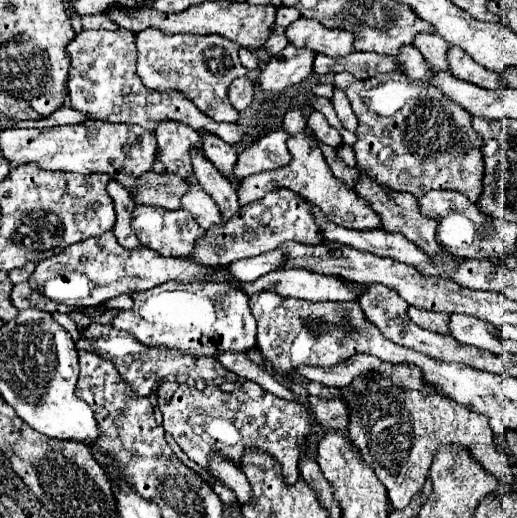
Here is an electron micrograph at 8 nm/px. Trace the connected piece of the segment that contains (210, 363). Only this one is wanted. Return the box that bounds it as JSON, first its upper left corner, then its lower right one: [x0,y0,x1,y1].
[76,324,236,396]

